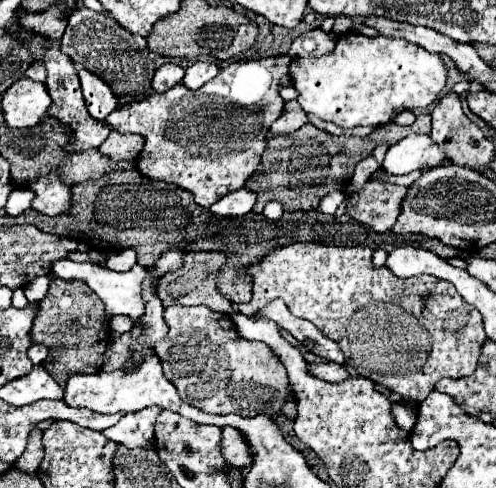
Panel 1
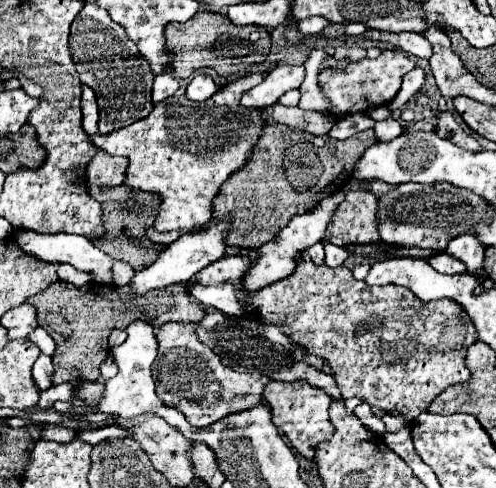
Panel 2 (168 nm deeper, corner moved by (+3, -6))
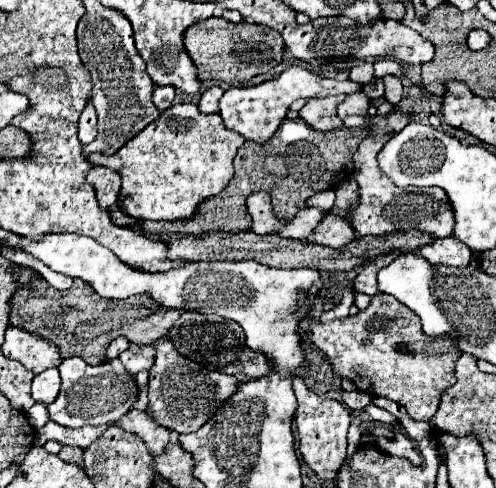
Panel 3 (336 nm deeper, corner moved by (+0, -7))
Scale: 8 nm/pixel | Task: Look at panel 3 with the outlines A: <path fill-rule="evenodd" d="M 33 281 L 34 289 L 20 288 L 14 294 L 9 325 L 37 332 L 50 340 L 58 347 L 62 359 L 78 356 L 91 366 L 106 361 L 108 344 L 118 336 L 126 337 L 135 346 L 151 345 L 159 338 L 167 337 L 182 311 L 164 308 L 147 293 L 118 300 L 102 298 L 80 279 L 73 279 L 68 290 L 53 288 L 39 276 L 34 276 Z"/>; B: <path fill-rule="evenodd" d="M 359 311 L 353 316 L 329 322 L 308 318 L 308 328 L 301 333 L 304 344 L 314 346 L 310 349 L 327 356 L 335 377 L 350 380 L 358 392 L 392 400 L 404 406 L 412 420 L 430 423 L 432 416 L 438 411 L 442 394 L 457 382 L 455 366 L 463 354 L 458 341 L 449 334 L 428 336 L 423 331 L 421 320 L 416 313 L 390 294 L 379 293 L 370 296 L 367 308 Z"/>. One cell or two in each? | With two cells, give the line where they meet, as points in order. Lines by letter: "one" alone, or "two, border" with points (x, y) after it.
A: one
B: one

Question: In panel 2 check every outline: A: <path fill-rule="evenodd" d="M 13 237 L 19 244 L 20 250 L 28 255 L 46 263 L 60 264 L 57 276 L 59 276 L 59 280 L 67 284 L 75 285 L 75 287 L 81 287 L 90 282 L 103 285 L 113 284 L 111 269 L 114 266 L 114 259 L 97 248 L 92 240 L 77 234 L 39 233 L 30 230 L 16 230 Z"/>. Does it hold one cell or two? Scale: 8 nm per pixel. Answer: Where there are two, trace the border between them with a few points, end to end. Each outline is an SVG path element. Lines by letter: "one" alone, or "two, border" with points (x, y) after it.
A: two, border (60, 264), (71, 264), (85, 272), (92, 281)

